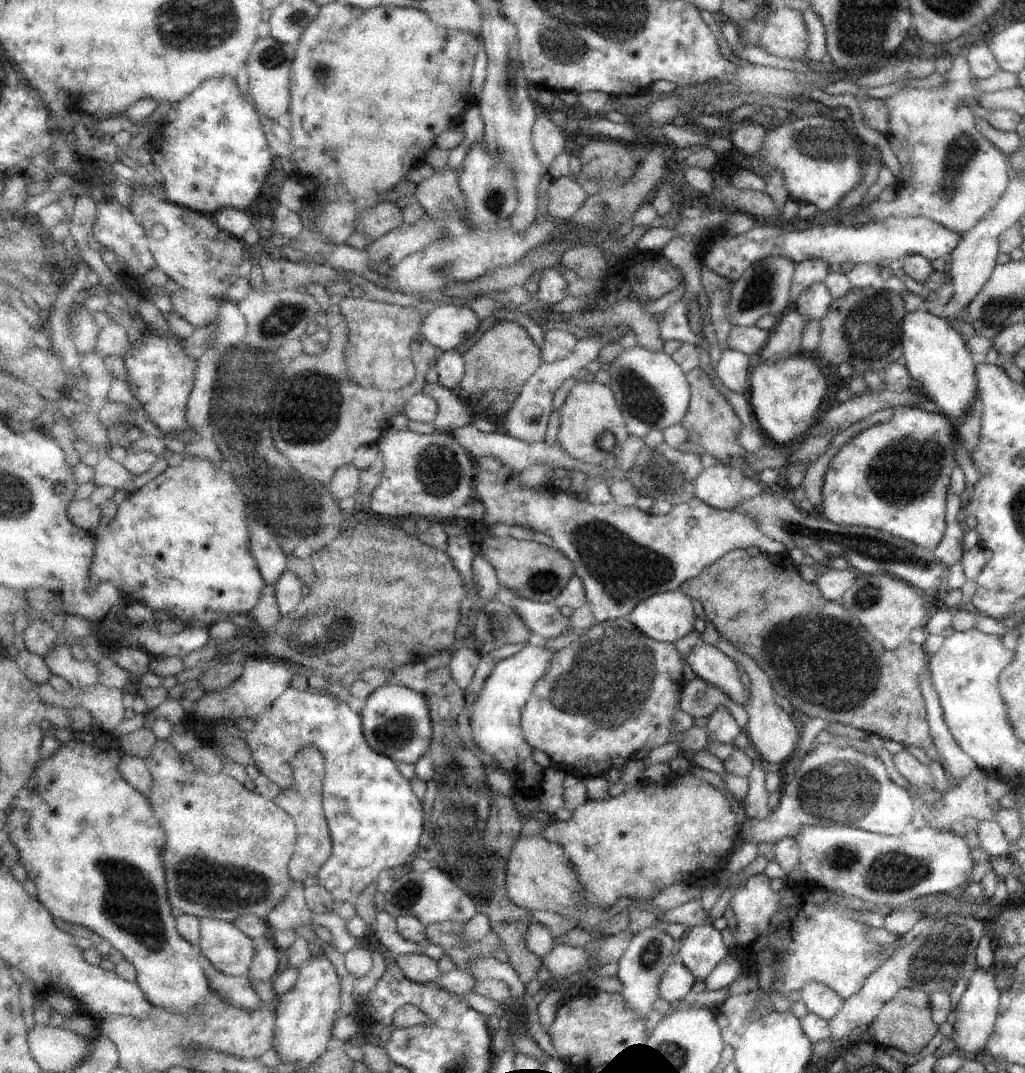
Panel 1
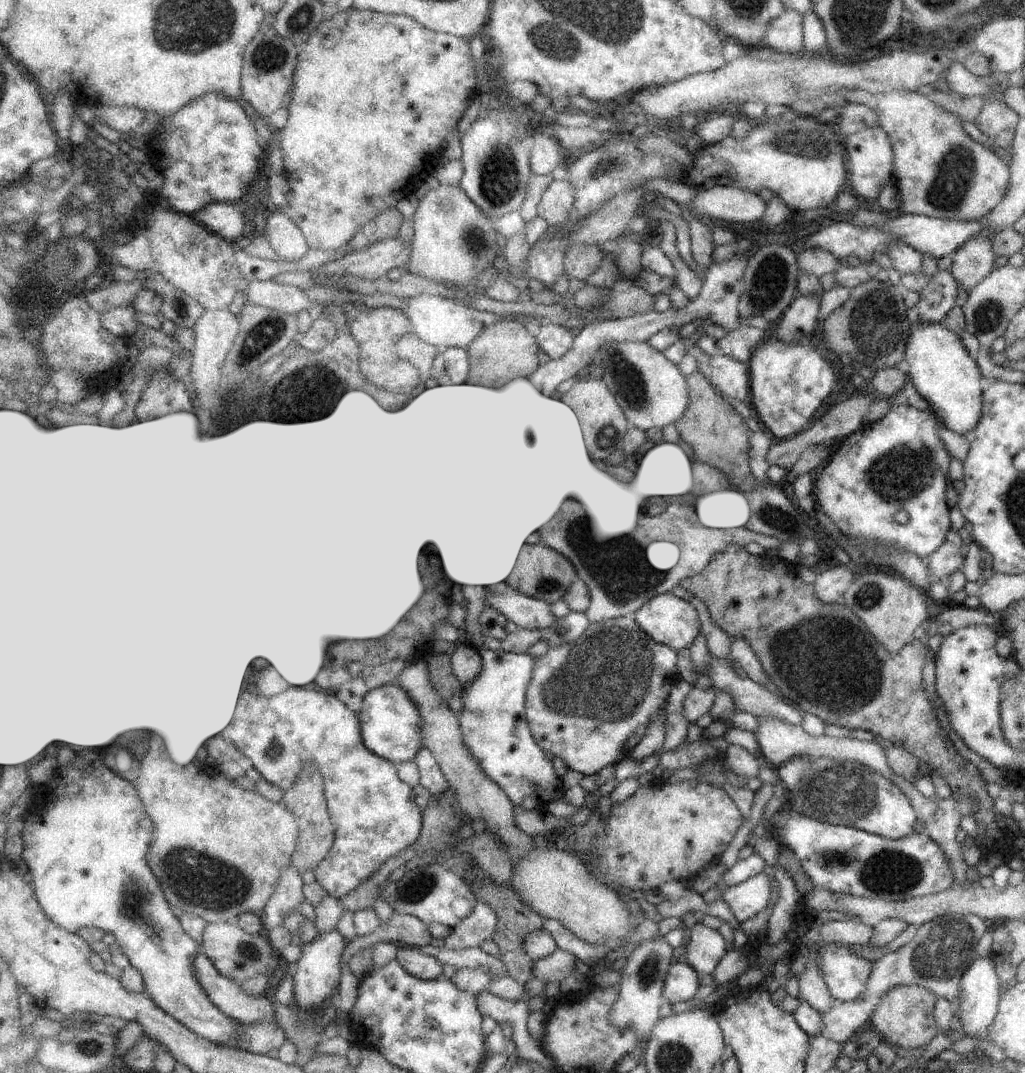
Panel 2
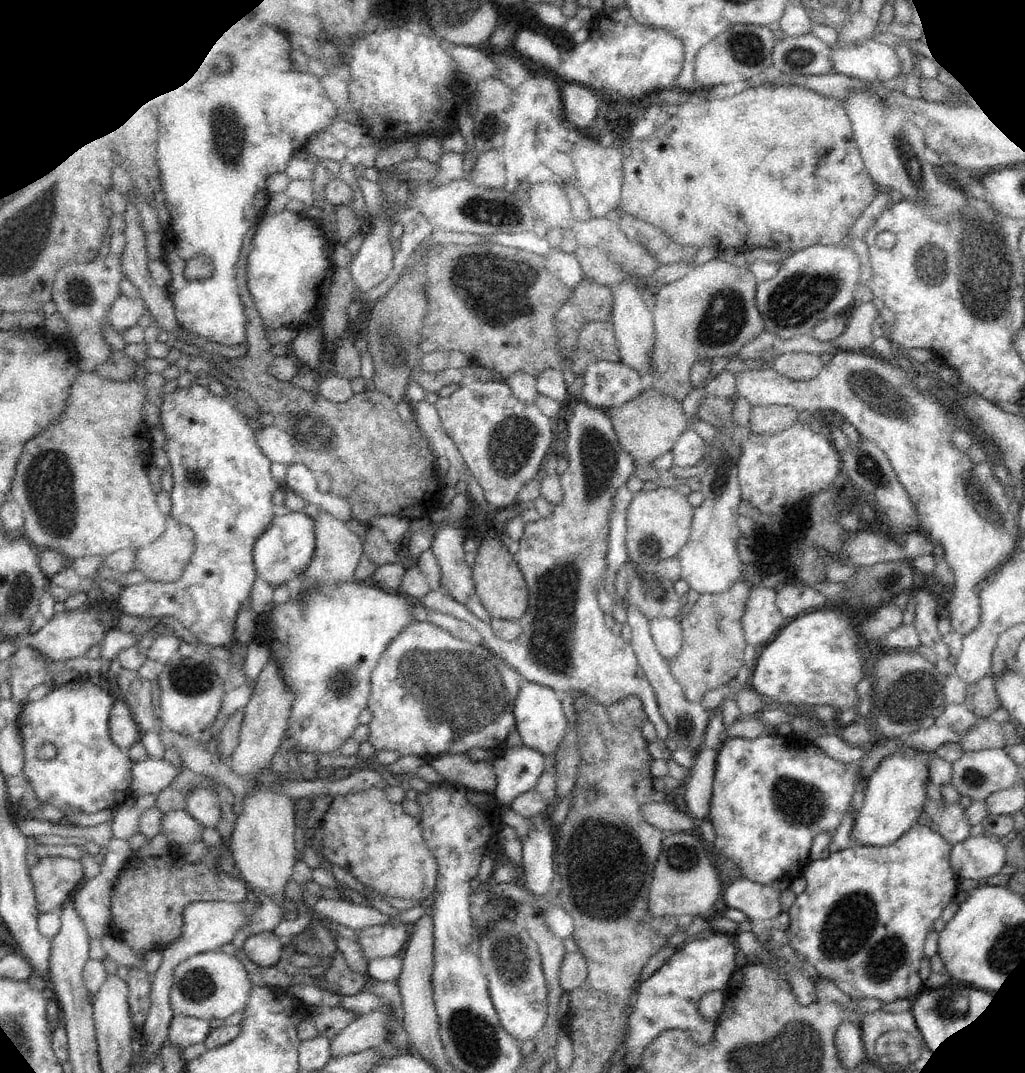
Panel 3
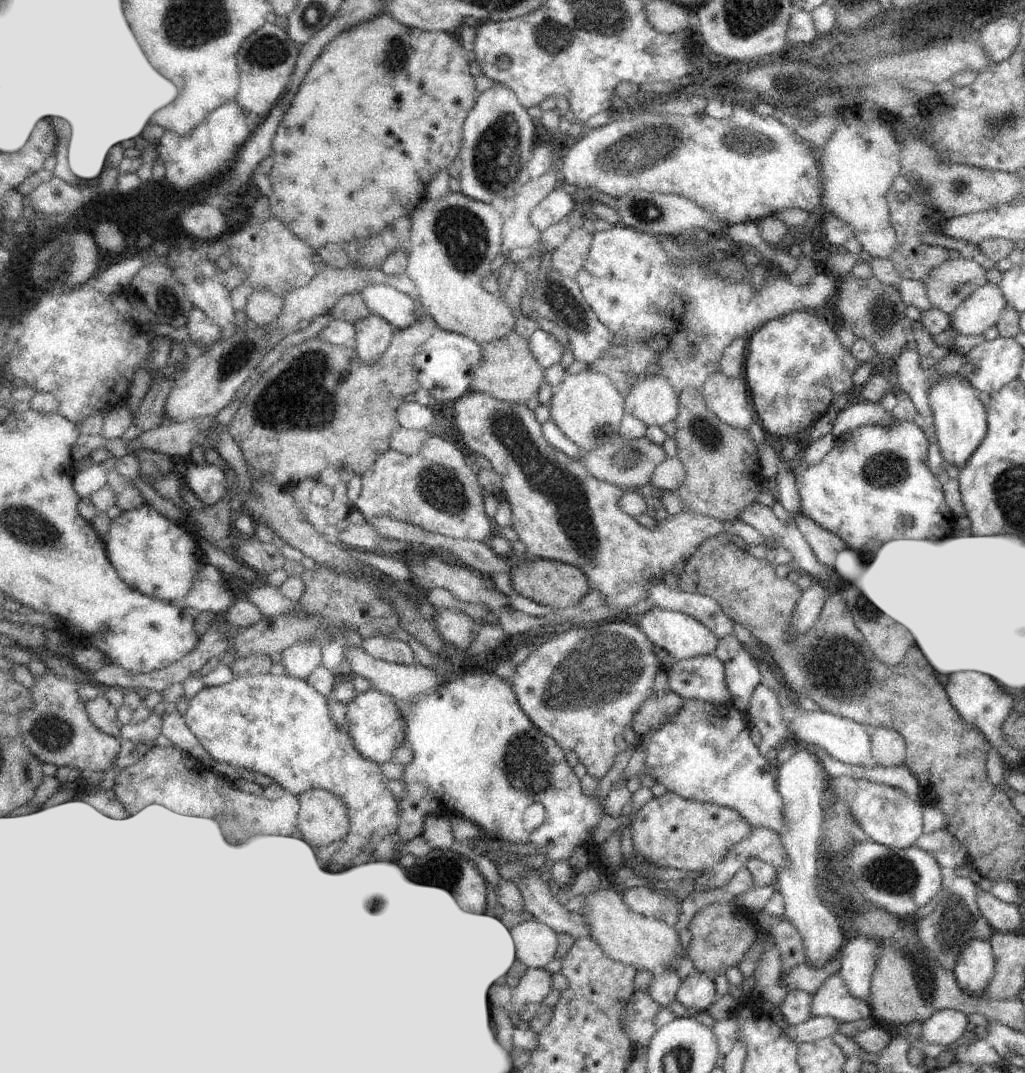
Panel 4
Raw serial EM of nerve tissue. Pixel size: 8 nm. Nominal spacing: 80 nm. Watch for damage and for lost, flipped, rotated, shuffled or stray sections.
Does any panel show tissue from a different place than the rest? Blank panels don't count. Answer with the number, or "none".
none

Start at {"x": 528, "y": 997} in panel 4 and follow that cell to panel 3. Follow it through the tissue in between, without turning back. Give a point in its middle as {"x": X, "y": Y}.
{"x": 183, "y": 829}

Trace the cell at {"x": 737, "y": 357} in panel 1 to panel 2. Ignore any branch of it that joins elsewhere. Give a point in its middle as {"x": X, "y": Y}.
{"x": 732, "y": 378}

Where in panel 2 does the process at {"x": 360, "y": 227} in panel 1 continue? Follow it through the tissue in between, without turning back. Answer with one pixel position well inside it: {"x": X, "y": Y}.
{"x": 388, "y": 225}

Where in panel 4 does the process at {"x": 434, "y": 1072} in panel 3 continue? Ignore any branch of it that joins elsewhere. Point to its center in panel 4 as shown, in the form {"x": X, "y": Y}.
{"x": 859, "y": 957}

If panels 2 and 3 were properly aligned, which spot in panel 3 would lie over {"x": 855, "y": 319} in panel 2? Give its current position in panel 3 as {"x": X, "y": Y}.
{"x": 893, "y": 676}

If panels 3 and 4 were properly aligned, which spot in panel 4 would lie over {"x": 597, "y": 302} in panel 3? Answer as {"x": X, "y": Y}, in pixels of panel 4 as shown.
{"x": 378, "y": 327}

